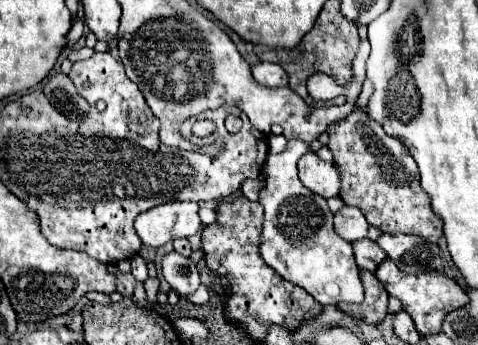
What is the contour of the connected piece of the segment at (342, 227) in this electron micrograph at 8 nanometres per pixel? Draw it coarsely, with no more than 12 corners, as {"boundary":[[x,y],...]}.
{"boundary":[[344,205],[334,215],[334,227],[350,243],[368,235],[360,209]]}

